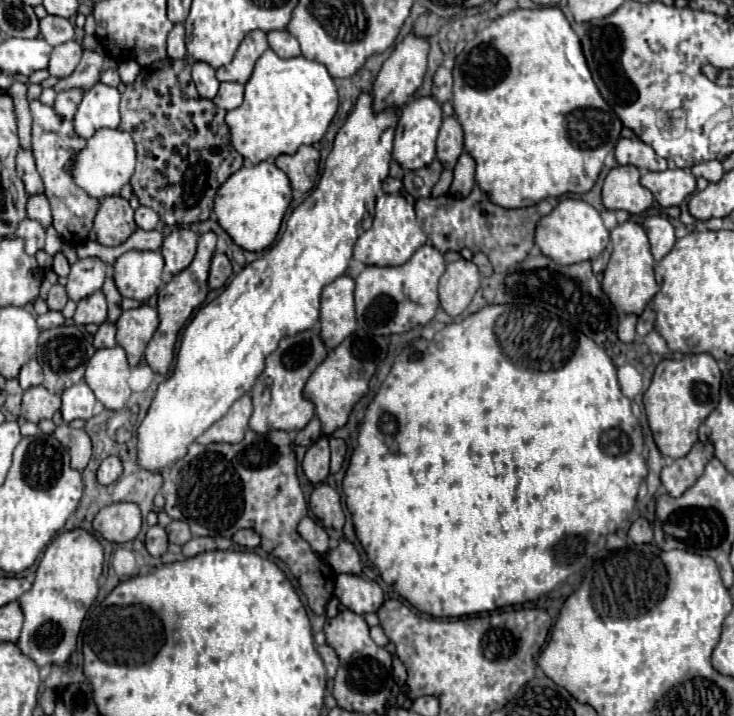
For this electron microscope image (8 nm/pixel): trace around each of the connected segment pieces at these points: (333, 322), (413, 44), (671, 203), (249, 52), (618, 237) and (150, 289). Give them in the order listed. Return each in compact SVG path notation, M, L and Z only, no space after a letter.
M342 275L322 291L320 307L320 337L328 349L334 349L356 329L356 283L352 277Z
M410 31L408 35L404 35L404 39L394 47L392 55L384 61L374 87L372 87L372 95L374 95L374 111L382 111L390 105L402 107L410 95L414 95L414 91L422 85L424 79L424 71L426 71L426 59L428 59L428 51L430 51L430 43L428 37L420 37L414 31Z
M666 169L666 171L648 171L642 173L640 183L652 191L654 199L662 207L678 207L696 191L696 177L686 169Z
M252 31L244 37L244 41L240 43L234 59L216 69L216 79L218 81L236 81L236 83L246 83L254 71L256 61L260 59L260 55L268 49L268 41L266 41L266 33L264 31Z
M626 221L610 231L610 243L612 243L612 255L610 263L604 271L602 289L610 297L612 305L618 313L634 313L640 315L646 307L646 303L658 293L658 283L654 279L654 259L650 253L650 243L644 227L636 221Z
M128 251L112 265L120 295L136 301L148 301L160 289L162 269L160 251Z

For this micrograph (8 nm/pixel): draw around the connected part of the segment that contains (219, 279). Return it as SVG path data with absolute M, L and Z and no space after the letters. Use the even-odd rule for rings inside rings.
M216 253L210 265L208 285L210 289L220 289L226 284L226 279L232 275L232 261L224 253Z

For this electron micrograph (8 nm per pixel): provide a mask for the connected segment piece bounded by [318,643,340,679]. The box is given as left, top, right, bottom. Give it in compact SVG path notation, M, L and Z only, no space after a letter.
M324 643L324 645L318 645L318 653L320 653L320 657L322 657L322 661L324 661L324 665L326 665L326 671L328 671L328 677L332 679L334 675L336 675L336 669L338 669L338 655L336 655L336 651L328 645L328 643Z

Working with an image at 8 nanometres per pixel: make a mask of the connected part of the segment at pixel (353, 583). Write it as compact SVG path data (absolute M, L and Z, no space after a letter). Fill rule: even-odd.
M346 573L336 577L334 595L340 599L344 607L352 609L358 615L376 613L384 597L376 581L370 581L362 575L346 575Z

